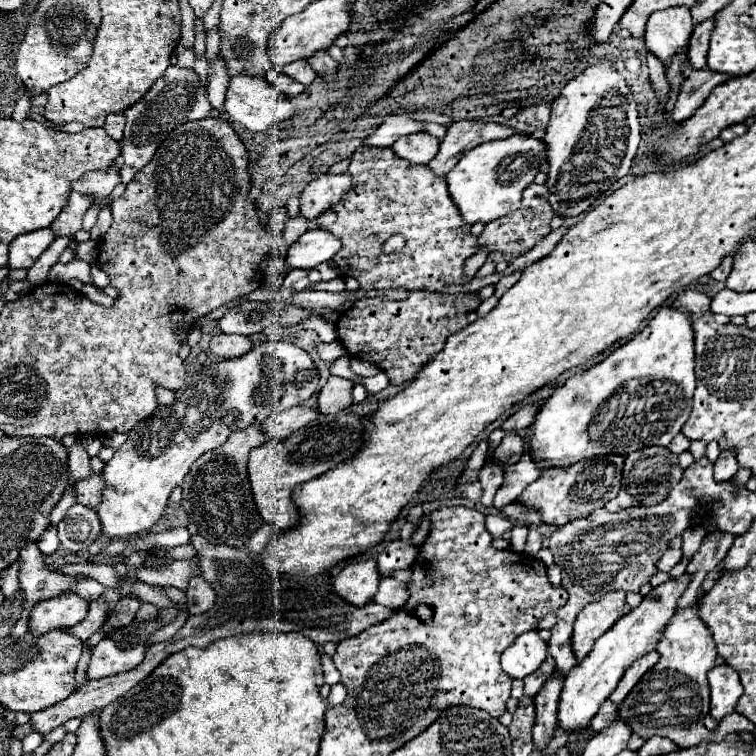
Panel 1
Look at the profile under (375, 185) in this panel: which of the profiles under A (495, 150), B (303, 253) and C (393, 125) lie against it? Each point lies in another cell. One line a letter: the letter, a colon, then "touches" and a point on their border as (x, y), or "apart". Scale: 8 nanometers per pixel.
A: touches (454, 203)
B: touches (332, 234)
C: touches (377, 146)

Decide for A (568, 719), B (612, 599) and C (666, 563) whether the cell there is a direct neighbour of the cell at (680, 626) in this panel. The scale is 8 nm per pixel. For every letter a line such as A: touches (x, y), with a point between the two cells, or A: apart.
A: touches (663, 629)
B: apart
C: apart

